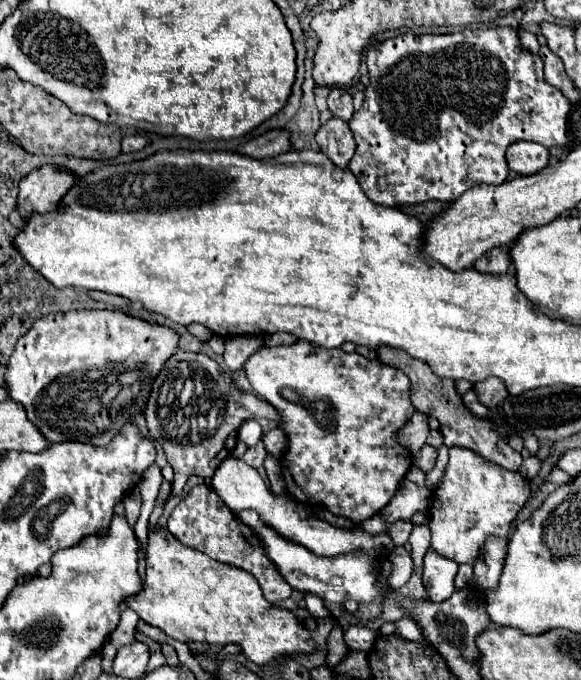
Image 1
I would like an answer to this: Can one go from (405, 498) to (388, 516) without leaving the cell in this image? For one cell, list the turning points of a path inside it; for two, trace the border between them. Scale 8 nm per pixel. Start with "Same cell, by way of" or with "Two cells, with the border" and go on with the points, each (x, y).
Same cell, by way of (393, 506)

